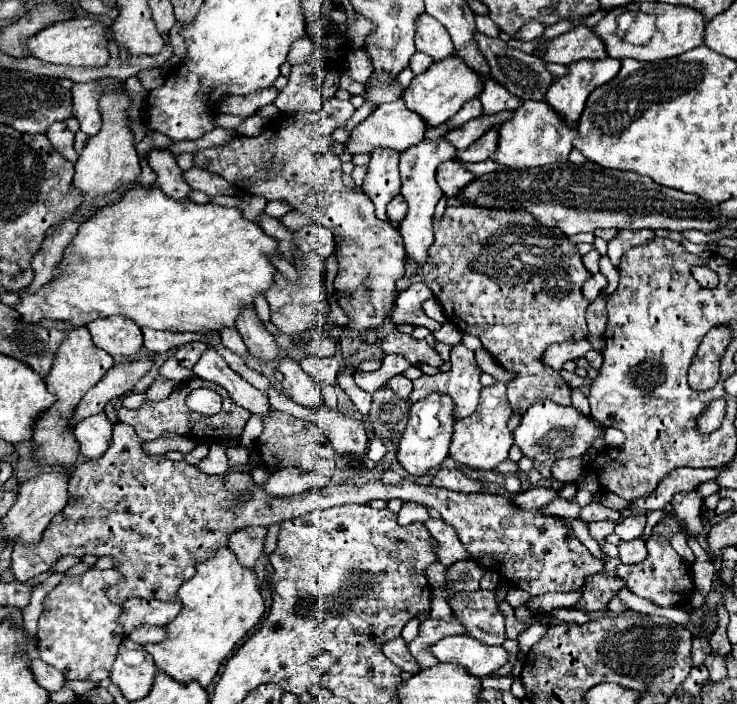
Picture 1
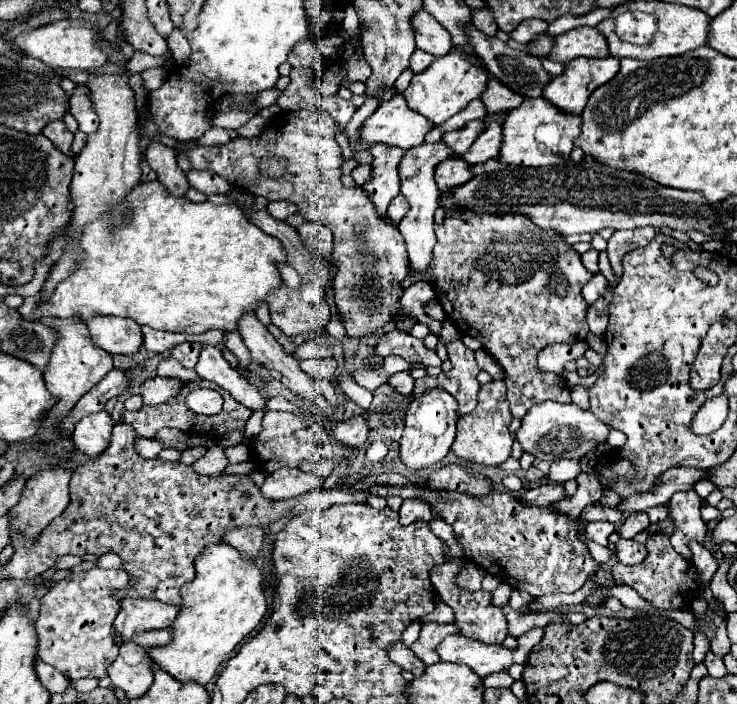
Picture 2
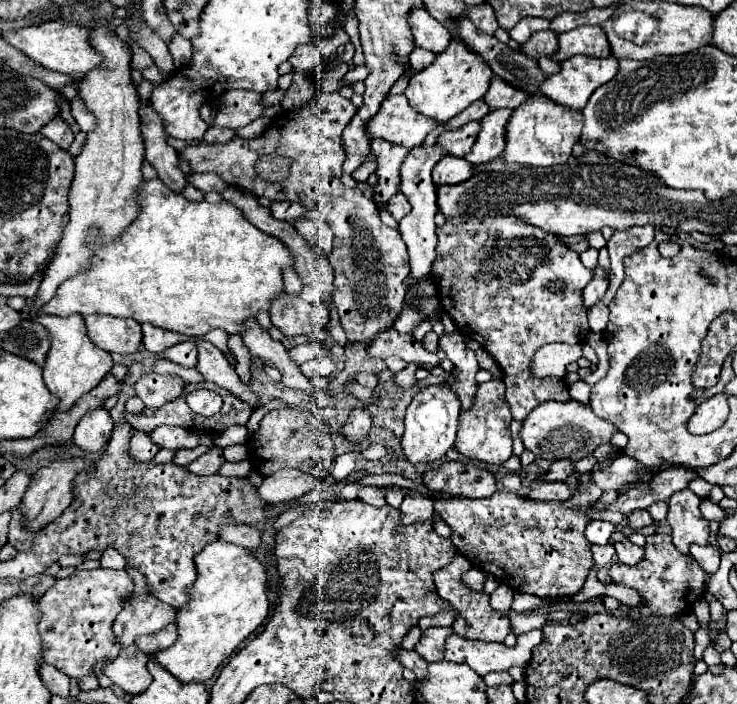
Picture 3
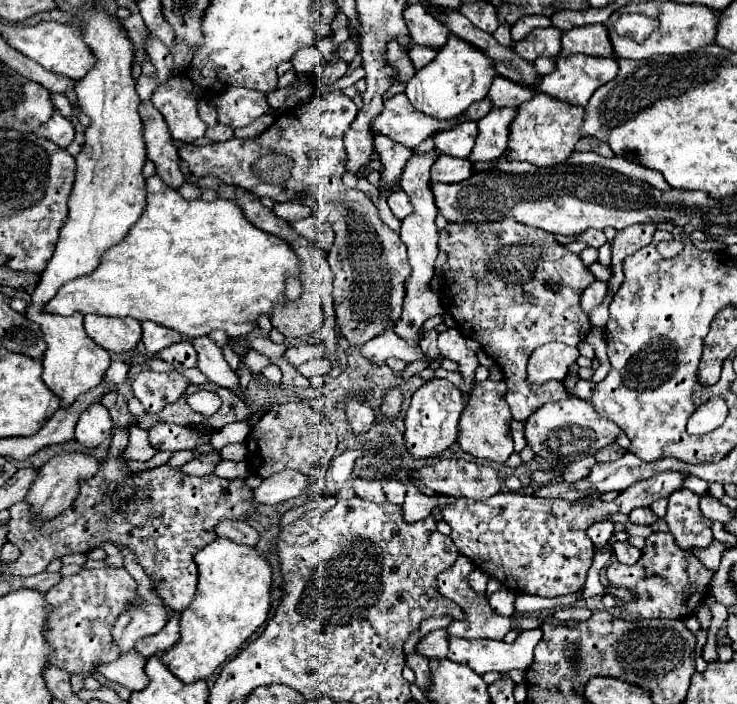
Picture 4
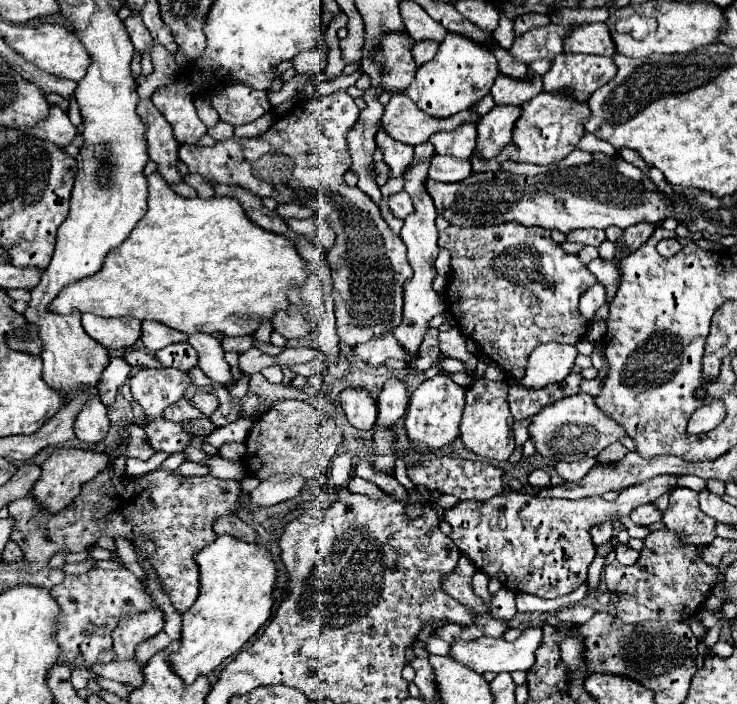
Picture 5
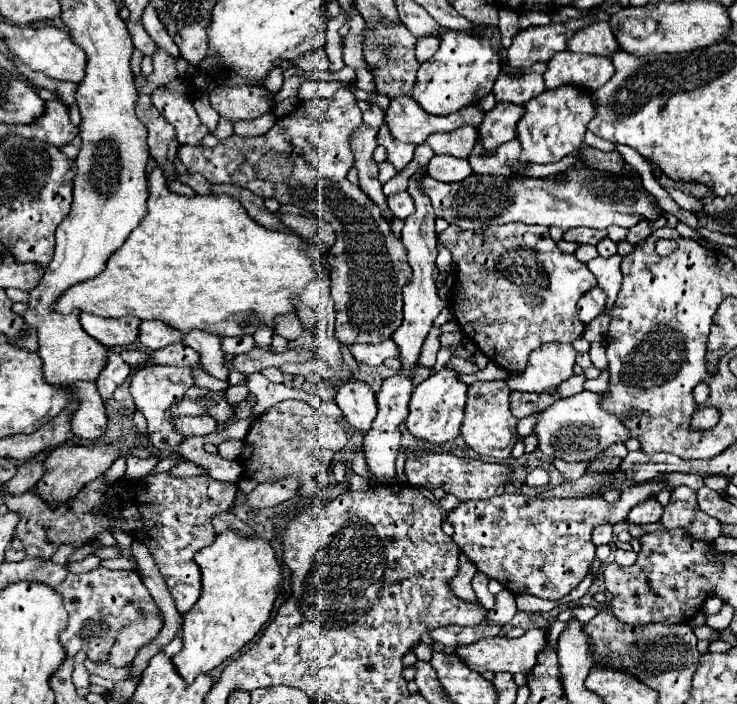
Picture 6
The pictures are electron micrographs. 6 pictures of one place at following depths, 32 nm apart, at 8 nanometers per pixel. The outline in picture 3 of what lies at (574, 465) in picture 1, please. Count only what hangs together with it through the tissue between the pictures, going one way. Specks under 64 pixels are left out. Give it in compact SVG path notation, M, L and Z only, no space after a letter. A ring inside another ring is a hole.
M558 460L554 463L554 472L549 471L539 477L542 482L565 481L574 471L574 463L570 460Z

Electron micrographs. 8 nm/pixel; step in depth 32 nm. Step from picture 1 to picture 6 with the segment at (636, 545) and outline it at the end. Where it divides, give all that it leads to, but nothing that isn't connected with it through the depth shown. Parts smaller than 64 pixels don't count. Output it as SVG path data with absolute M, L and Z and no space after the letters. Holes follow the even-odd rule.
M616 548L614 556L616 556L616 562L620 566L632 566L636 562L636 558L638 558L638 554L634 550L624 550L624 548Z

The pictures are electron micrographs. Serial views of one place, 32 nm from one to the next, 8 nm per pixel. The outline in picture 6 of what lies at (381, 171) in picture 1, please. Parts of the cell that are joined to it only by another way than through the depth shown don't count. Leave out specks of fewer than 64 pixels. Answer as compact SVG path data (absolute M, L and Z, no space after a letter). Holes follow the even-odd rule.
M380 128L378 144L386 148L386 162L390 162L396 168L396 174L400 174L404 170L404 166L408 166L408 162L414 156L414 146L394 140L386 128Z

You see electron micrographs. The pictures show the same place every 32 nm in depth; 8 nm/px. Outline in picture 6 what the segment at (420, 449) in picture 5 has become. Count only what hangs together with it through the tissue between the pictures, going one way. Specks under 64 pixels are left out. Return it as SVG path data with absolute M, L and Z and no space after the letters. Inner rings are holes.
M440 370L432 378L426 378L422 384L418 384L412 392L410 400L410 414L406 418L406 428L408 432L422 440L428 442L430 446L442 446L448 440L456 438L460 434L460 424L464 416L464 404L466 404L466 390L468 386L456 380L454 370Z

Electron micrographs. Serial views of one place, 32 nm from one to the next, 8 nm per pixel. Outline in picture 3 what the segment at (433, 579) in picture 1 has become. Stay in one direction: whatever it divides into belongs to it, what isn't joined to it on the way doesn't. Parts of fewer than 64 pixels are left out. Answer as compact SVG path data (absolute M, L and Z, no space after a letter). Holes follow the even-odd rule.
M460 554L452 560L452 564L444 566L442 572L434 574L434 584L436 584L436 590L440 592L442 600L446 600L458 612L452 628L456 628L456 632L464 638L478 638L484 642L502 642L510 634L510 622L508 622L506 614L502 614L490 606L490 596L486 592L474 592L460 582L460 574L466 572L468 568L470 568L468 558L464 558Z

